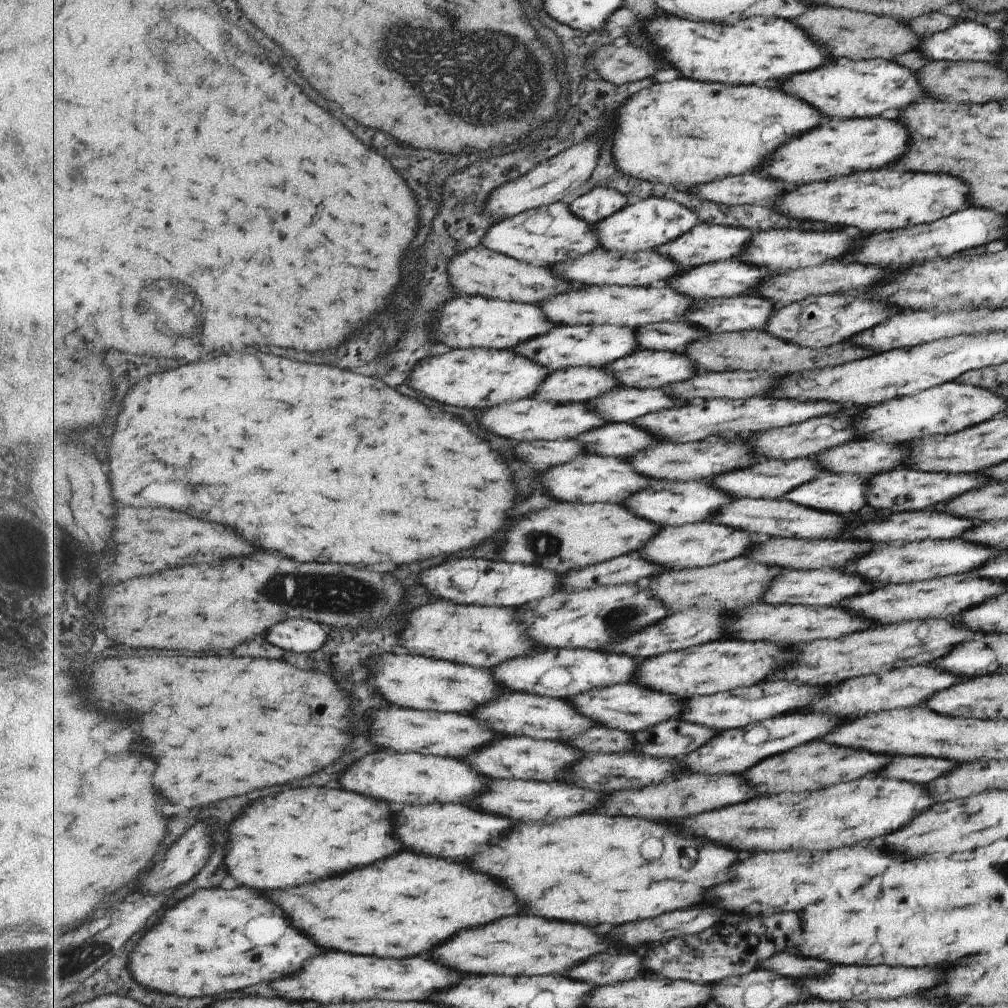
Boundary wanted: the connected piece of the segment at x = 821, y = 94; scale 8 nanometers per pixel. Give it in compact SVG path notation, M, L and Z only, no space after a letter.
M835 59L831 64L823 64L817 66L815 70L791 76L787 82L781 82L781 88L787 94L793 94L805 100L807 104L815 106L815 110L819 110L821 114L835 118L879 116L887 108L901 110L915 96L921 96L921 88L917 86L912 70L909 71L893 61L883 59Z

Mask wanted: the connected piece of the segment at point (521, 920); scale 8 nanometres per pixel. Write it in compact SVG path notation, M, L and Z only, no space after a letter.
M507 916L487 926L461 930L457 938L449 938L433 950L433 958L447 968L463 974L507 974L507 976L537 976L537 974L563 974L581 964L585 958L603 952L609 942L587 926L569 922L553 922L535 916Z

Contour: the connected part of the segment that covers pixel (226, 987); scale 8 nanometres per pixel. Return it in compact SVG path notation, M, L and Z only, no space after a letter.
M251 888L235 890L197 890L189 898L181 900L177 906L165 912L151 928L151 932L133 948L129 970L135 974L135 980L153 992L165 992L173 996L219 996L235 990L243 990L255 984L269 984L273 978L283 978L297 972L311 956L321 954L321 948L315 946L303 932L289 924L289 918L279 906L261 896Z

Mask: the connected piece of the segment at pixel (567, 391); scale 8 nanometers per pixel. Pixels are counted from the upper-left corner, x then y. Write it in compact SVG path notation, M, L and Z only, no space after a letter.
M571 367L551 371L533 397L560 403L590 402L621 384L604 368Z

